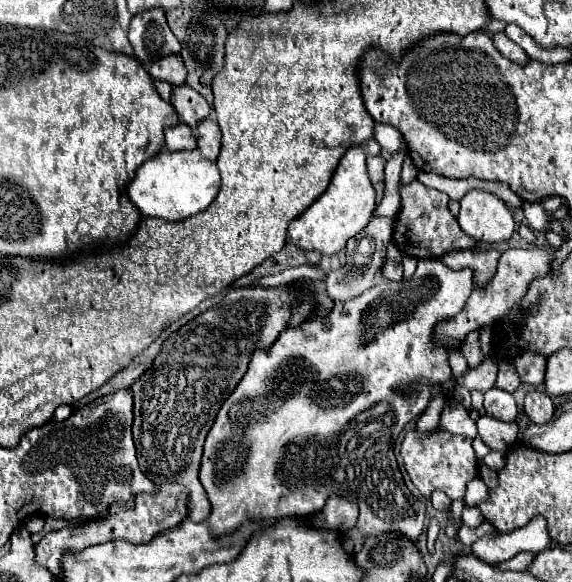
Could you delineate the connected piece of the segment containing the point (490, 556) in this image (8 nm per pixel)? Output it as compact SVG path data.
M538 515L526 527L514 529L510 533L484 535L472 545L472 551L484 563L500 565L522 551L542 553L550 549L550 545L552 545L552 537L548 533L546 519Z

